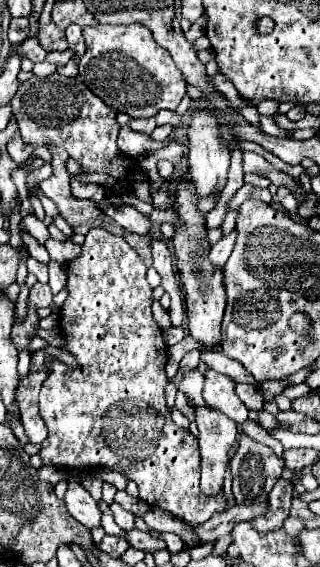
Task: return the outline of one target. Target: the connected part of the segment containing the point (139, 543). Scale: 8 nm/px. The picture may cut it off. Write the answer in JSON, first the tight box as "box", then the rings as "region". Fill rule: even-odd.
{"box":[128,529,166,551],"region":[[[132,529],[128,533],[128,543],[130,547],[134,549],[140,549],[140,551],[160,551],[160,549],[166,549],[166,543],[164,541],[152,541],[152,537],[148,537],[148,533],[140,531],[140,529]]]}

